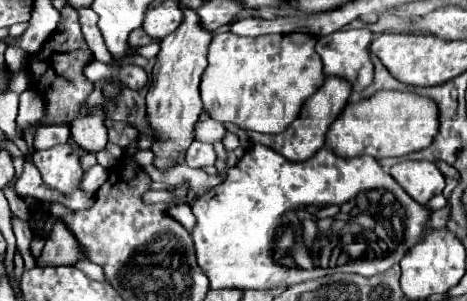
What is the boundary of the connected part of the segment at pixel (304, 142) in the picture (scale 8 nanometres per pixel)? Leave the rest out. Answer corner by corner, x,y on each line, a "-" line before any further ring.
330,76
326,78
326,82
306,100
306,106
304,106
304,112
300,118
296,118
290,126
290,130
286,130
284,134
278,134
278,136
270,136
270,134
254,134
254,132
248,132
252,136
254,142
260,142
276,152
280,152
284,158
288,158
290,162
304,162
308,160
310,156
314,156
326,142
326,132
330,128
330,124
338,118
338,114
344,110
348,98
350,98
350,92
352,92
352,84
346,82
344,78
338,78
338,76

